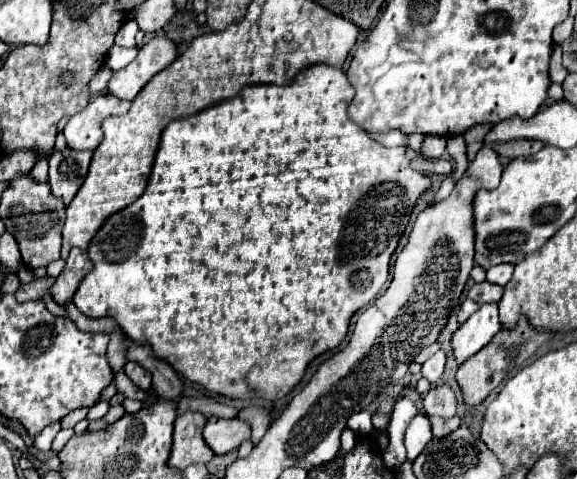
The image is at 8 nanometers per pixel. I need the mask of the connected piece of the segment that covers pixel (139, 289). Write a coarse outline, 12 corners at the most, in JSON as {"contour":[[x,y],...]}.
{"contour":[[342,69],[170,121],[72,299],[284,397],[430,177]]}

